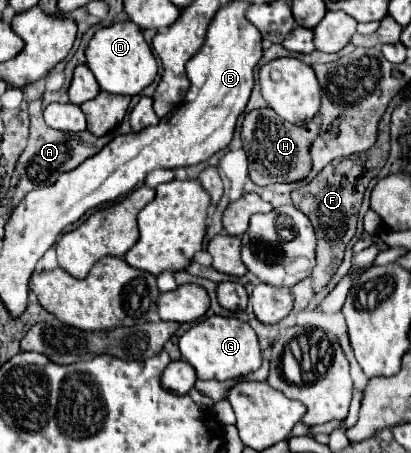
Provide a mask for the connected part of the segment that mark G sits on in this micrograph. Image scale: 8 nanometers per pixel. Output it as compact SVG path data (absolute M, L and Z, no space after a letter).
M205 318L179 338L179 348L183 358L195 368L197 378L201 380L231 380L235 376L255 372L261 366L261 348L257 342L257 334L247 322L239 318Z

